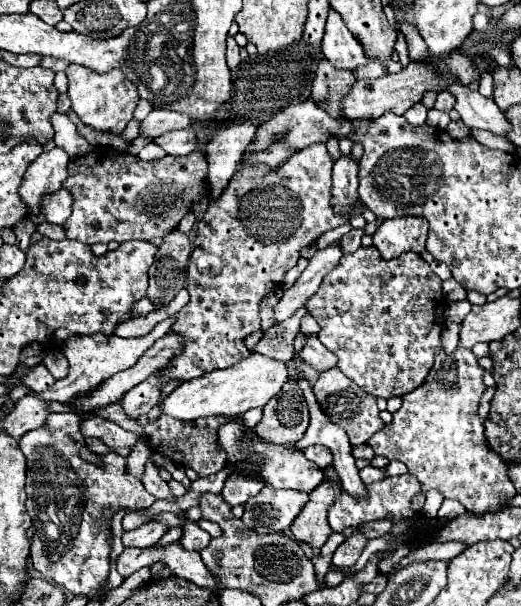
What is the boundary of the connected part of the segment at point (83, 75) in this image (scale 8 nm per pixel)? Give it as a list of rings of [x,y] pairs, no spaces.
[[[70,64],[66,68],[66,76],[68,76],[68,98],[72,100],[72,110],[80,116],[84,124],[92,126],[94,130],[110,130],[112,134],[120,134],[122,128],[126,128],[140,102],[140,96],[134,82],[124,78],[122,70],[96,74],[86,66]]]

